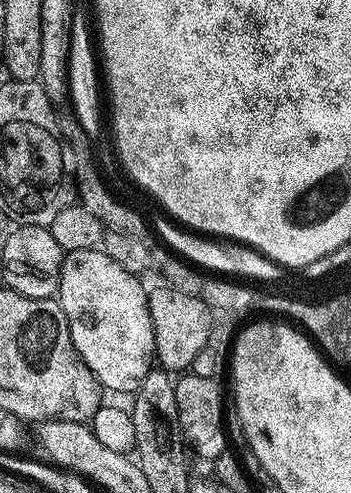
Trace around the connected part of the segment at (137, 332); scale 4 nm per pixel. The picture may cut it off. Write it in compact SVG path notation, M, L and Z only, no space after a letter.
M96 247L64 253L61 262L61 285L57 296L71 330L71 342L81 360L95 374L102 389L136 393L143 378L154 367L153 323L149 313L149 298L137 277Z

